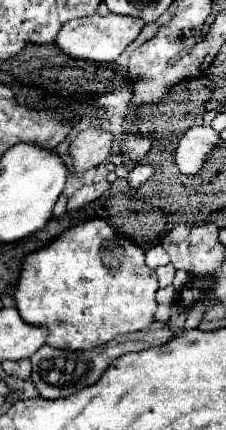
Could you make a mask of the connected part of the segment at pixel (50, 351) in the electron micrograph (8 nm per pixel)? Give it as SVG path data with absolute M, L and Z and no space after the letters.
M165 324L163 328L159 330L149 330L149 332L133 332L133 334L123 334L123 336L117 336L115 340L99 346L99 348L93 348L93 350L87 350L87 352L73 352L73 350L57 350L57 348L51 348L51 346L41 346L33 356L31 356L31 362L33 362L33 374L31 374L31 380L35 382L39 394L43 398L65 398L65 396L71 396L75 392L79 392L81 388L85 386L91 386L95 384L101 374L107 370L107 366L123 356L123 354L129 354L129 352L141 352L141 350L147 350L147 348L153 348L153 346L163 346L167 344L177 332L173 328L169 328L169 324Z

